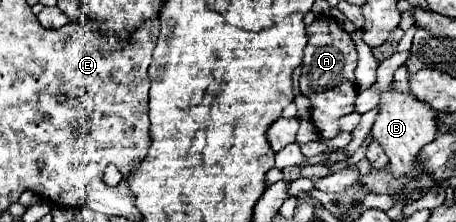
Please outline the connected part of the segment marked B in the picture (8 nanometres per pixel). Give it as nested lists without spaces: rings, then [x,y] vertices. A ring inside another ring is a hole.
[[[388,87],[384,91],[380,91],[380,103],[378,103],[378,115],[376,121],[372,125],[372,139],[378,141],[384,149],[384,153],[390,159],[390,167],[392,173],[396,175],[408,175],[412,177],[412,185],[408,185],[408,189],[404,191],[412,191],[412,189],[428,189],[434,185],[434,181],[430,177],[418,177],[418,169],[414,167],[414,157],[416,153],[430,141],[434,141],[436,137],[436,113],[430,109],[428,103],[416,99],[414,95],[406,95],[402,91],[398,91],[396,87]]]

